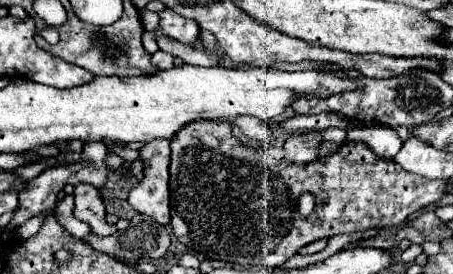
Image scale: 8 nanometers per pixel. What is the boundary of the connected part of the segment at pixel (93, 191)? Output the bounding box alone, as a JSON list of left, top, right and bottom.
[73,185,117,237]

